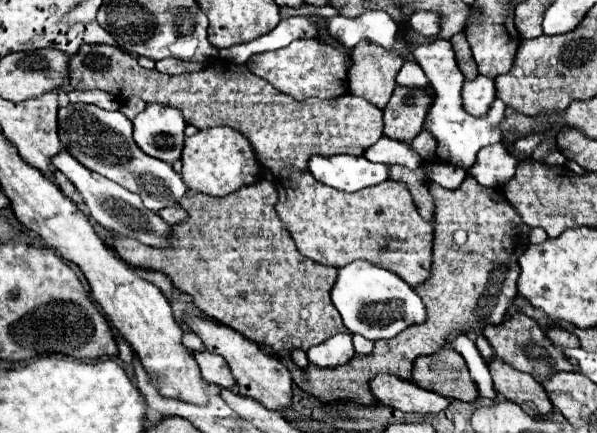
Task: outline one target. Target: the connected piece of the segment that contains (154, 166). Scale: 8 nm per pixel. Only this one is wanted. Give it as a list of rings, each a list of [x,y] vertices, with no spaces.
[[[68,104],[64,108],[58,108],[58,134],[62,146],[84,168],[138,194],[148,210],[158,212],[166,206],[178,206],[188,192],[182,176],[174,172],[170,164],[150,158],[138,150],[132,138],[130,120],[120,110],[108,112],[94,104]]]

